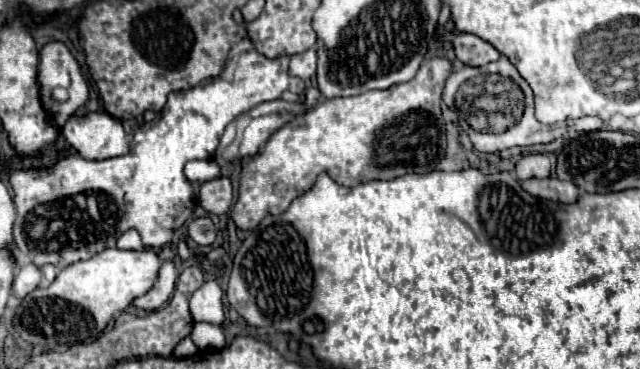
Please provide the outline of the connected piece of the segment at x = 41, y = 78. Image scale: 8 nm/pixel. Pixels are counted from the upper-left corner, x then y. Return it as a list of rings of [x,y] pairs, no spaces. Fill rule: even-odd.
[[[50,42],[50,44],[46,44],[42,48],[42,52],[39,52],[38,84],[40,84],[42,106],[52,116],[52,124],[58,126],[58,128],[62,128],[66,124],[66,120],[70,116],[74,116],[88,100],[88,84],[86,84],[86,80],[84,80],[84,76],[80,72],[80,66],[74,60],[74,56],[70,54],[70,50],[64,44],[60,44],[60,42]],[[58,86],[66,88],[68,94],[70,94],[70,98],[66,102],[62,102],[62,104],[54,104],[52,98],[50,98],[50,92],[54,88],[58,88]]]

